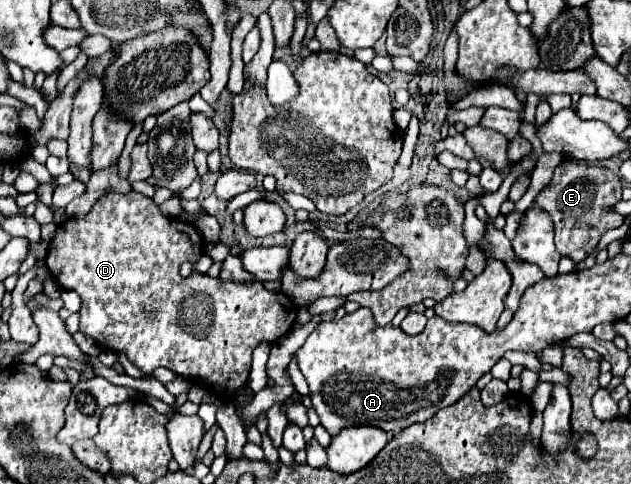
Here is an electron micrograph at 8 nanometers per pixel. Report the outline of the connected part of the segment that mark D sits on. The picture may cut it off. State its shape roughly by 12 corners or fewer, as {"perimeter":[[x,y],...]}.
{"perimeter":[[141,193],[57,227],[79,331],[233,397],[297,307],[181,277],[189,221]]}

